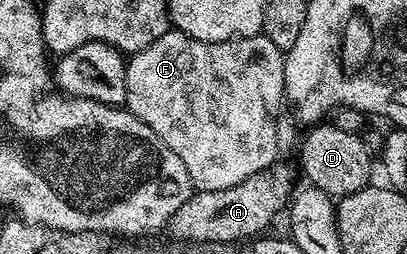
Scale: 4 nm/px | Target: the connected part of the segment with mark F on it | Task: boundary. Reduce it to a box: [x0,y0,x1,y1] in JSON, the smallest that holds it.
[125,28,285,190]

